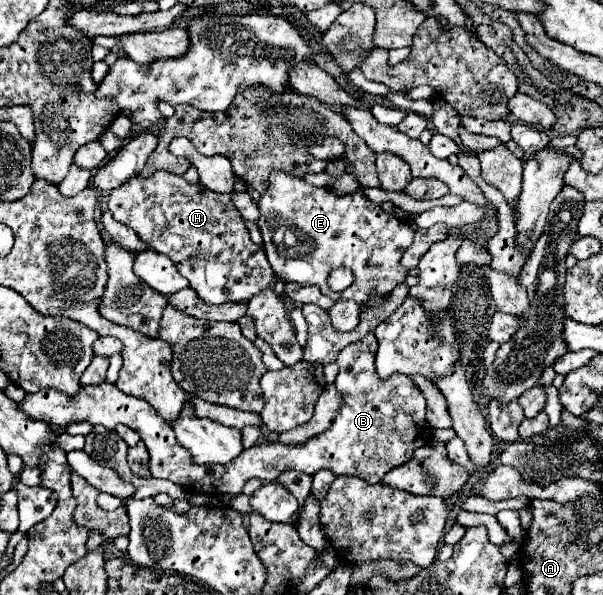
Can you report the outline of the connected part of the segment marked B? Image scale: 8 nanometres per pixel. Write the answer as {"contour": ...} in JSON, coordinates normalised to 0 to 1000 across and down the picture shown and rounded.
{"contour":[[[607,565],[604,571],[570,585],[570,592],[564,592],[564,598],[557,602],[564,625],[554,645],[570,666],[570,679],[541,726],[498,750],[474,750],[458,743],[418,750],[378,783],[332,787],[328,780],[318,780],[318,773],[312,773],[312,760],[305,760],[305,753],[299,753],[299,746],[292,743],[282,713],[272,713],[272,706],[265,706],[265,696],[242,672],[226,672],[179,642],[159,649],[133,649],[129,662],[123,666],[109,666],[93,652],[73,652],[60,662],[43,662],[36,676],[27,676],[27,682],[53,706],[70,706],[83,716],[100,719],[109,719],[113,713],[133,706],[143,706],[149,713],[169,713],[179,719],[206,713],[226,723],[235,743],[242,746],[249,760],[252,800],[299,813],[312,827],[335,827],[348,834],[362,827],[388,834],[401,827],[408,807],[425,800],[431,807],[451,810],[464,793],[481,787],[507,797],[524,797],[527,790],[544,787],[557,800],[577,797],[624,813],[643,790],[673,780],[690,753],[716,743],[716,719],[706,706],[706,676],[700,659],[670,629],[650,632],[640,642],[630,639],[620,622],[624,585],[624,568]]]}

